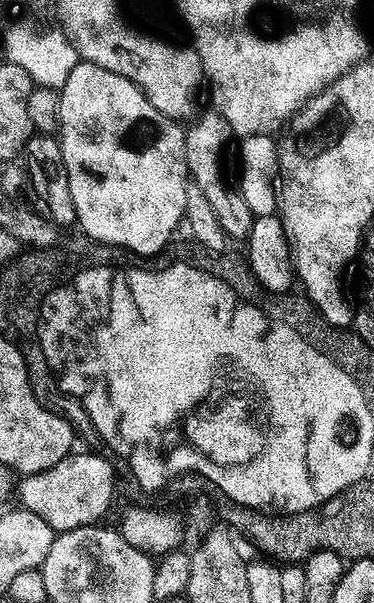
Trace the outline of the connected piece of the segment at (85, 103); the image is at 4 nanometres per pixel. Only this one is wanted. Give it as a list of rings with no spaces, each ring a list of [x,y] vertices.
[[[83,61],[76,64],[76,67],[66,77],[64,86],[59,88],[60,96],[60,126],[58,128],[58,138],[62,149],[62,161],[66,165],[66,177],[70,181],[70,197],[74,197],[74,209],[76,210],[76,223],[78,227],[93,241],[97,243],[109,243],[112,247],[122,247],[129,253],[135,253],[140,257],[156,257],[160,251],[172,239],[172,234],[176,231],[176,226],[181,226],[186,209],[186,193],[190,186],[190,172],[187,159],[187,145],[185,143],[186,131],[177,120],[171,119],[168,115],[162,114],[154,105],[150,105],[139,87],[130,82],[126,77],[118,73],[110,73],[110,69],[102,69],[97,63],[85,63]]]

